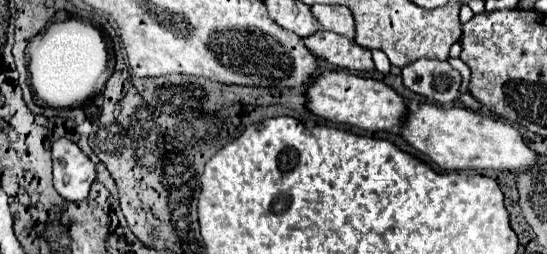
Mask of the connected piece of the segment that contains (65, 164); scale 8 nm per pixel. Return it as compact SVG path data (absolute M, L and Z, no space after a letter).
M59 138L53 148L53 184L65 200L85 200L89 186L97 178L95 162L79 148L79 144Z

